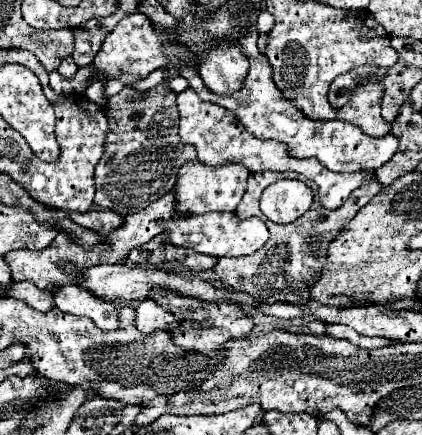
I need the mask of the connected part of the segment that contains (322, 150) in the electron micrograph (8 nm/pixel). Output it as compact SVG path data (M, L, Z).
M250 17L246 21L248 31L242 39L240 45L244 49L244 53L250 57L250 69L243 83L243 87L236 91L236 95L216 95L212 93L204 81L200 79L198 71L180 63L180 75L184 75L190 83L190 87L194 87L194 91L198 93L198 97L202 101L210 101L210 103L218 103L222 107L226 107L228 111L232 111L232 115L236 117L236 121L240 121L252 135L260 137L260 139L274 139L280 141L284 145L288 145L288 153L292 157L314 157L318 159L324 167L328 167L330 171L364 171L364 169L376 169L380 165L384 165L394 153L396 153L396 135L388 133L384 137L370 137L364 135L360 131L360 127L354 127L346 121L314 121L308 119L302 111L296 111L296 105L286 99L280 89L276 87L274 79L272 79L272 67L268 63L268 57L260 51L254 49L254 53L250 53L252 47L256 47L256 23L254 17Z

